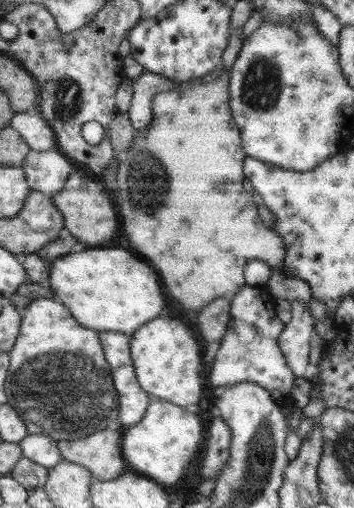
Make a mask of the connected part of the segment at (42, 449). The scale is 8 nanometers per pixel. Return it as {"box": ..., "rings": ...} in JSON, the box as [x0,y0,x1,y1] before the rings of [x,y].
{"box":[18,433,63,469],"rings":[[[29,433],[18,445],[21,446],[23,457],[45,468],[52,469],[63,460],[56,440],[50,436]]]}

